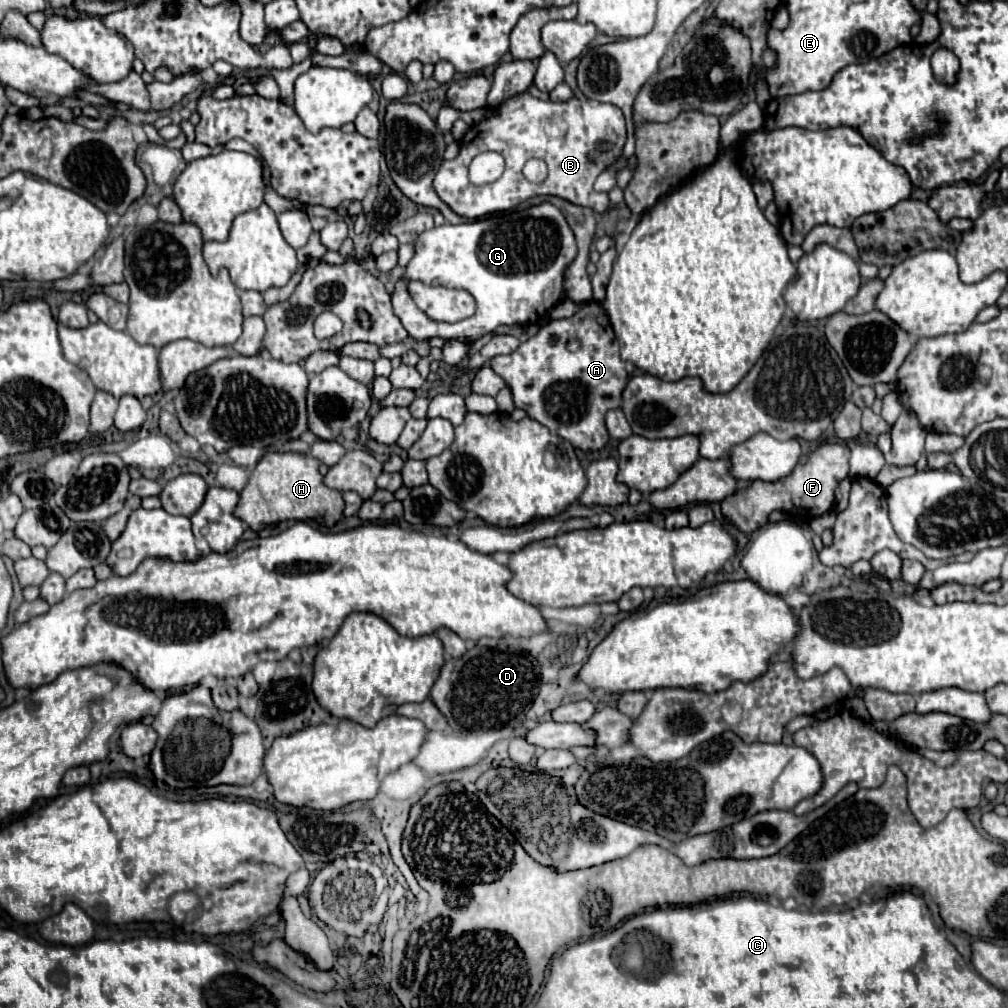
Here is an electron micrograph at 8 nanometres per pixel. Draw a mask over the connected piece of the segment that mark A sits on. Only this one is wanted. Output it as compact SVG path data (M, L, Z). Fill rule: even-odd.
M589 300L581 304L581 310L567 320L551 320L547 322L537 336L523 342L513 354L495 356L489 366L497 376L501 376L507 388L513 394L515 408L527 412L529 418L549 428L551 434L565 438L573 448L579 450L601 450L609 442L609 434L605 428L605 412L621 406L621 390L627 384L629 372L627 362L619 358L619 342L613 334L611 322L599 302ZM571 338L579 338L581 348L577 352L569 352L567 342Z

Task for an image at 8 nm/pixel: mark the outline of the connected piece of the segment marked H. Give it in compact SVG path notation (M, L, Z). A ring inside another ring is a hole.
M267 452L253 468L247 486L241 490L235 514L255 532L283 520L313 520L319 526L333 528L343 516L343 498L341 492L323 484L317 458L293 452Z

